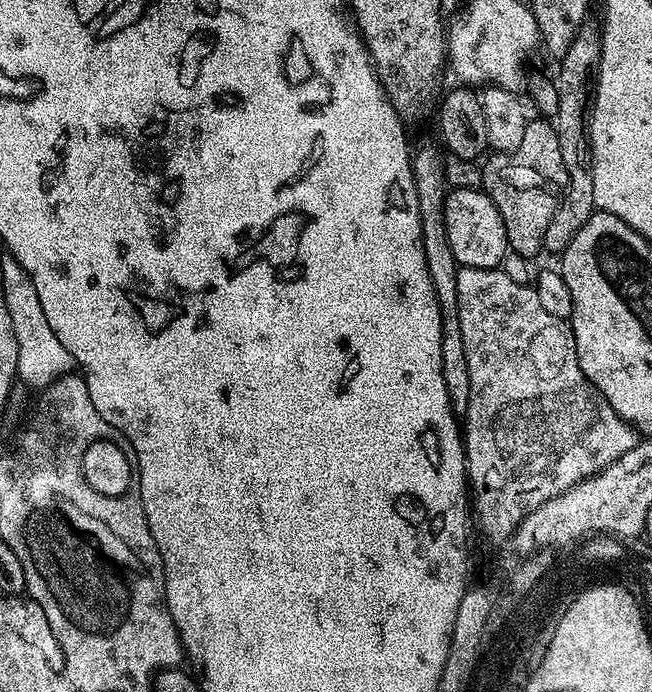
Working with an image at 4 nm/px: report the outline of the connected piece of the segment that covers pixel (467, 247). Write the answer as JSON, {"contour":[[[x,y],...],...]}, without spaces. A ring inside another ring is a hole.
{"contour":[[[480,188],[451,189],[444,198],[444,221],[457,265],[466,268],[500,268],[503,265],[504,255],[510,252],[506,226],[487,192]]]}

